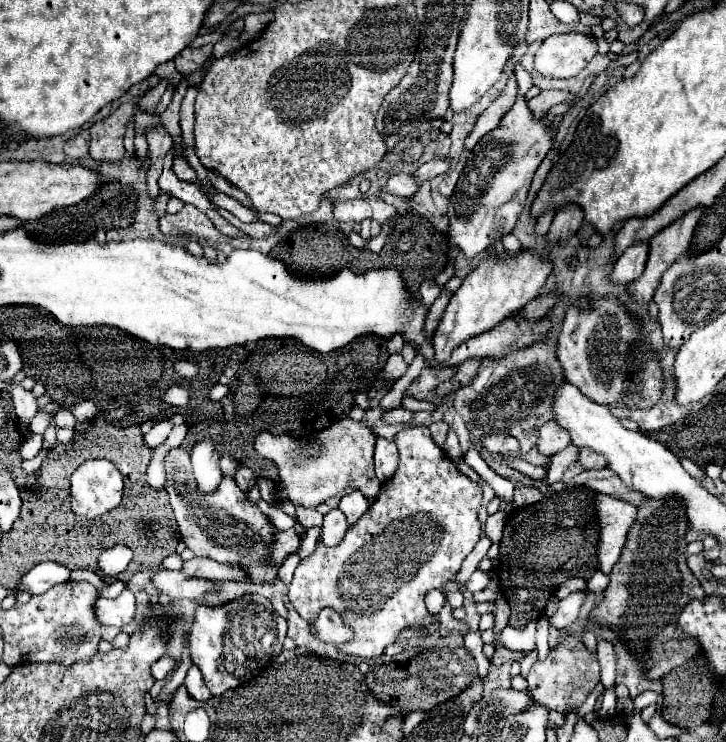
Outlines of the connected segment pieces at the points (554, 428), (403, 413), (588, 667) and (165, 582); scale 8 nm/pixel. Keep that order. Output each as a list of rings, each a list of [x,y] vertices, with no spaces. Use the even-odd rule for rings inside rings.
[[[549,421],[539,429],[537,449],[541,455],[551,457],[551,455],[563,451],[569,443],[571,443],[571,439],[567,437],[567,431],[559,429],[559,425],[555,425],[555,421]]]
[[[397,407],[393,411],[389,411],[387,415],[383,415],[385,423],[411,423],[413,421],[413,411]]]
[[[569,633],[553,649],[549,649],[545,659],[533,663],[525,679],[529,683],[529,693],[533,695],[535,701],[547,705],[553,711],[567,715],[583,705],[583,701],[593,691],[593,687],[599,683],[599,677],[601,677],[601,669],[595,651],[589,651],[585,647],[581,633]]]
[[[157,571],[157,575],[151,581],[161,595],[169,595],[171,599],[199,599],[207,593],[217,593],[219,583],[209,579],[197,579],[187,577],[183,571]]]

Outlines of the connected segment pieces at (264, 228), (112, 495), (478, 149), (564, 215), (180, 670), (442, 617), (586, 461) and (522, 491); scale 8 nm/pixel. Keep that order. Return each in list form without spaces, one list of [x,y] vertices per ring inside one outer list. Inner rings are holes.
[[[219,209],[219,213],[221,213],[231,225],[235,225],[235,227],[241,229],[241,231],[245,231],[249,237],[259,237],[259,239],[263,239],[263,237],[269,237],[271,233],[275,233],[275,227],[273,227],[273,225],[267,225],[267,223],[263,223],[263,221],[241,223],[235,215],[231,215],[231,213],[225,211],[225,209]]]
[[[85,461],[70,480],[70,503],[79,517],[101,517],[121,503],[123,477],[111,461]]]
[[[519,97],[501,119],[501,125],[485,135],[469,153],[447,211],[449,243],[457,245],[465,257],[471,259],[491,247],[497,237],[511,233],[525,207],[533,175],[551,145],[551,131],[543,121],[535,121],[529,107]]]
[[[567,203],[557,209],[547,237],[551,241],[559,241],[569,235],[575,235],[577,229],[581,227],[581,223],[583,223],[583,209],[575,203]]]
[[[186,639],[184,641],[184,649],[182,652],[181,663],[176,668],[176,671],[173,671],[170,680],[165,684],[162,689],[163,694],[172,694],[175,690],[184,683],[187,671],[193,665],[190,658],[189,651],[189,641]]]
[[[443,605],[441,613],[439,613],[439,631],[441,631],[443,637],[445,637],[447,633],[451,633],[451,631],[459,631],[461,635],[465,635],[467,627],[463,627],[461,621],[453,619],[453,609],[451,609],[449,605]]]
[[[581,449],[579,453],[579,463],[585,469],[603,469],[607,465],[607,459],[601,453],[595,453],[591,449]]]
[[[531,487],[515,488],[514,503],[519,507],[534,505],[546,500],[546,497],[538,489]]]

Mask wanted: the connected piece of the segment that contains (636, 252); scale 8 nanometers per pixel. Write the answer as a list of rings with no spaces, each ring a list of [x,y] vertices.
[[[647,241],[633,243],[617,259],[617,263],[613,267],[613,273],[611,273],[611,281],[613,283],[631,283],[631,281],[639,279],[639,275],[645,269],[647,255],[649,255],[649,243]]]

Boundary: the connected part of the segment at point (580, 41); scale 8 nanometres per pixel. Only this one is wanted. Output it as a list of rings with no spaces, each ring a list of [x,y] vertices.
[[[565,33],[547,37],[537,55],[535,69],[551,77],[575,77],[597,55],[597,39],[585,33]]]

